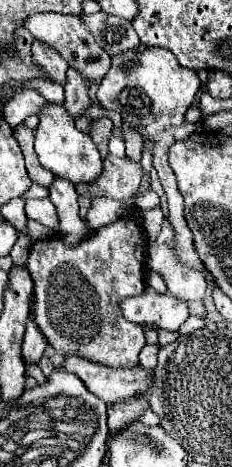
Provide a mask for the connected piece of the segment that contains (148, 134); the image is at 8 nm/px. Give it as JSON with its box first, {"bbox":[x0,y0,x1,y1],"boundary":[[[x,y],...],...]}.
{"bbox":[97,47,205,273],"boundary":[[[149,47],[145,51],[127,51],[115,55],[111,59],[107,75],[97,87],[97,99],[105,109],[121,109],[123,121],[133,125],[142,134],[144,144],[154,144],[153,167],[159,175],[163,191],[167,193],[169,221],[175,235],[175,257],[179,257],[181,265],[191,265],[191,269],[199,269],[201,273],[205,273],[205,267],[193,249],[193,237],[183,219],[183,197],[177,189],[175,175],[168,163],[169,148],[175,141],[183,140],[191,133],[200,133],[200,123],[185,121],[185,111],[191,107],[197,87],[201,87],[201,81],[193,69],[183,69],[179,61],[175,61],[175,55],[163,47]]]}

